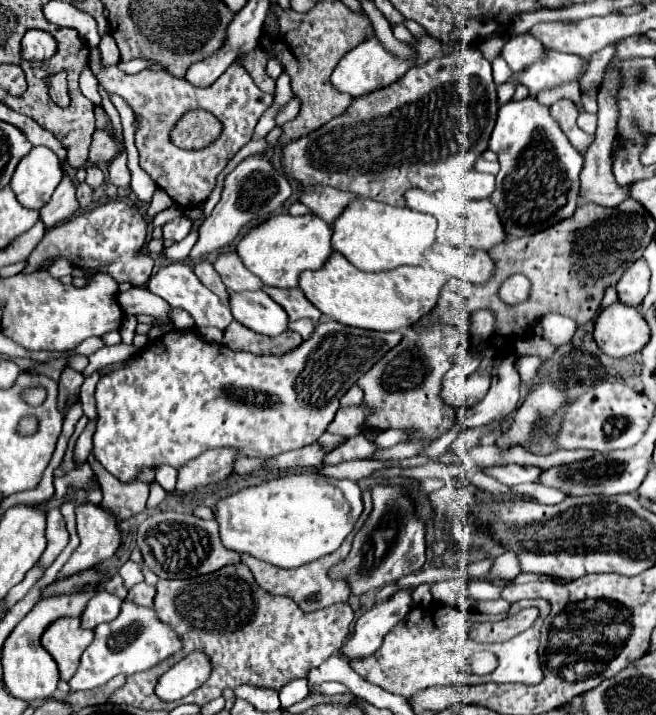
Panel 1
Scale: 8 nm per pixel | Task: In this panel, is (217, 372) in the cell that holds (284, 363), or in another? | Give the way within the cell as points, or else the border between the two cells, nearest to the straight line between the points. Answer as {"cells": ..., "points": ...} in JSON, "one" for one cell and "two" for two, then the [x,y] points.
{"cells":"one","points":[[254,377],[220,377]]}

